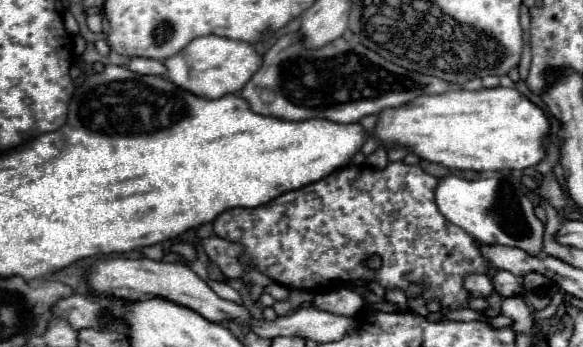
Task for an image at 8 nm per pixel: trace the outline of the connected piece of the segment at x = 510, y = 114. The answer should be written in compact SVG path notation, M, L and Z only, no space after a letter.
M494 87L480 91L454 89L438 97L418 97L418 101L412 101L410 105L382 111L378 125L374 129L374 137L380 139L386 147L404 145L426 161L440 163L450 169L472 169L478 173L502 169L526 169L538 165L546 157L548 135L550 135L550 119L538 105L534 105L528 97L524 97L520 91L512 87Z

